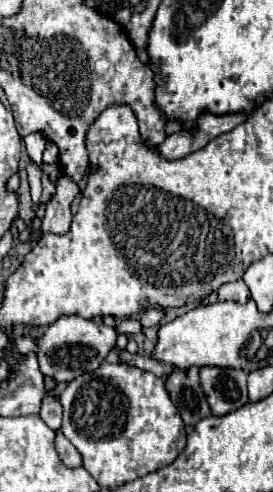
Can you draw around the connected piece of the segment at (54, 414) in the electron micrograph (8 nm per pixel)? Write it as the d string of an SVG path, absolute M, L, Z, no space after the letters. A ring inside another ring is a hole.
M51 396L43 398L43 406L41 406L39 416L43 418L43 422L49 428L53 428L53 430L61 428L61 404L55 398L51 398Z

